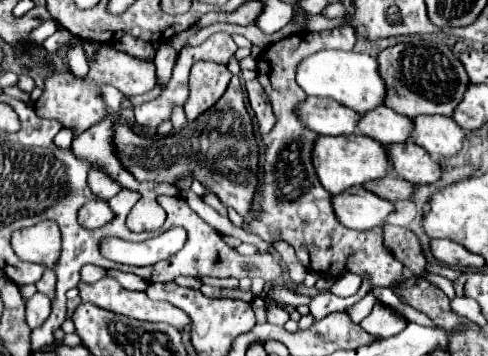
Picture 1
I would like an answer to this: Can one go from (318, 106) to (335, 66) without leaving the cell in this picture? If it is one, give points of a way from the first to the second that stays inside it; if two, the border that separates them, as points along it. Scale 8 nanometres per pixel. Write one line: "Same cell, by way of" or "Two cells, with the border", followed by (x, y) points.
Two cells, with the border (307, 96), (332, 98), (333, 100), (338, 101), (340, 105), (345, 105), (346, 107), (352, 109), (352, 111), (356, 111), (356, 113), (361, 114)

